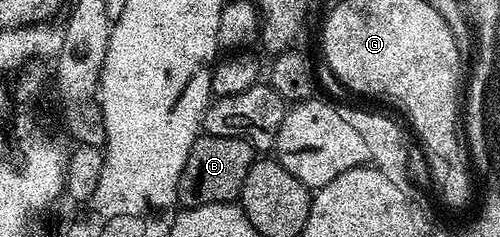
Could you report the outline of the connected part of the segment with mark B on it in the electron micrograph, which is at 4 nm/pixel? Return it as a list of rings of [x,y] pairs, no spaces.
[[[209,134],[197,138],[190,148],[190,156],[186,156],[186,164],[182,168],[182,176],[176,189],[179,205],[187,208],[202,204],[236,202],[240,197],[242,180],[246,180],[246,172],[250,172],[253,161],[252,145],[246,140]]]

